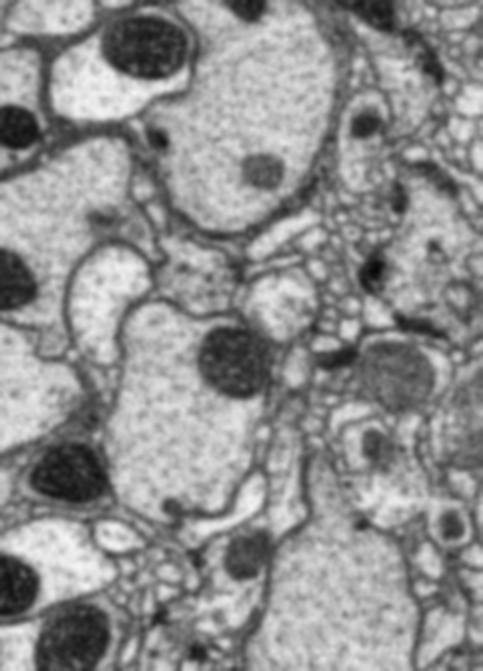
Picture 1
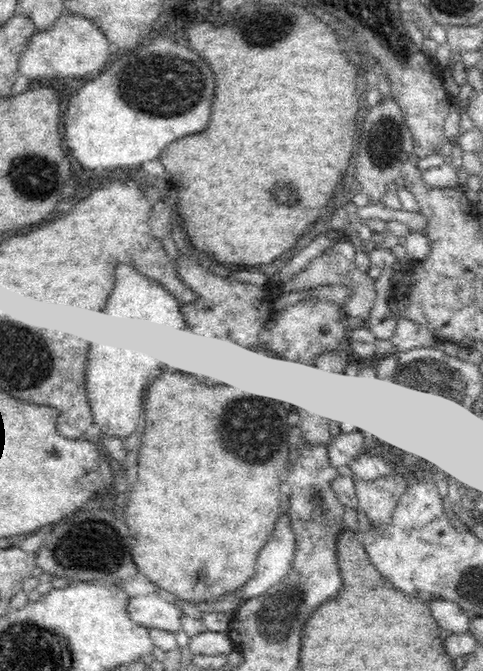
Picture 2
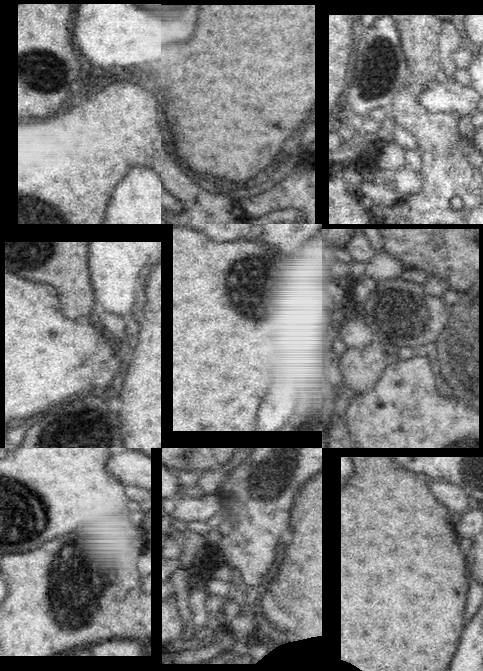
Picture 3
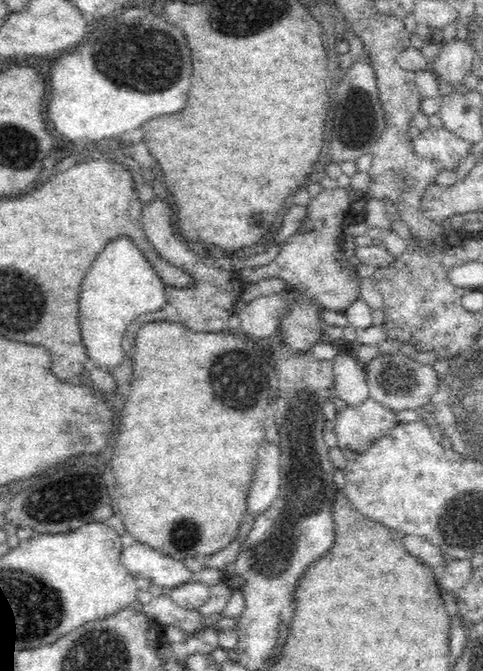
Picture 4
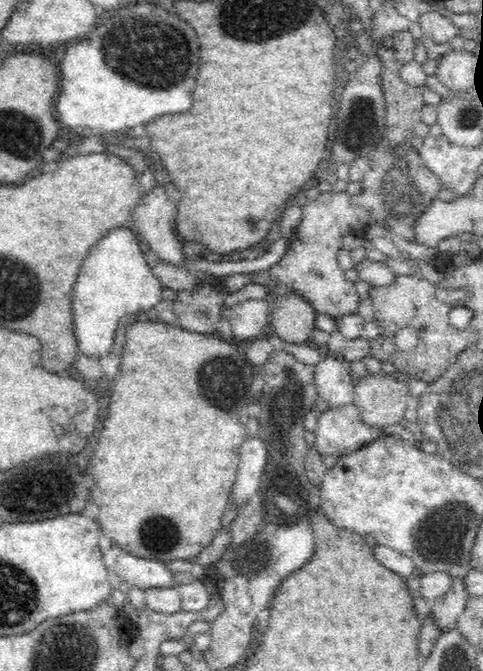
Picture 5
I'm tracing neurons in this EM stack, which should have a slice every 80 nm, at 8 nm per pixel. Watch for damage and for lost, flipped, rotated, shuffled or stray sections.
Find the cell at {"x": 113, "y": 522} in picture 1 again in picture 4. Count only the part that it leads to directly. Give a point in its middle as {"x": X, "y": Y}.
{"x": 140, "y": 561}

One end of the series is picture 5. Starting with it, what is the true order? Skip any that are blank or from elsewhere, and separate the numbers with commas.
5, 4, 3, 2, 1

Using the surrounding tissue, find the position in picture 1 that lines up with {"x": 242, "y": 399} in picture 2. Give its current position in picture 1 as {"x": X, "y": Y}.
{"x": 226, "y": 333}

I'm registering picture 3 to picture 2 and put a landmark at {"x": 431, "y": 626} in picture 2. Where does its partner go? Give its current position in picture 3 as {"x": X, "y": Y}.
{"x": 437, "y": 509}

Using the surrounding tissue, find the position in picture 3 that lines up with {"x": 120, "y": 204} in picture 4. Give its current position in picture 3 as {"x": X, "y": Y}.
{"x": 150, "y": 131}

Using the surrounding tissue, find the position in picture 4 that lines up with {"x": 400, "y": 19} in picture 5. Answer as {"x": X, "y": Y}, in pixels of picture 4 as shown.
{"x": 392, "y": 7}

